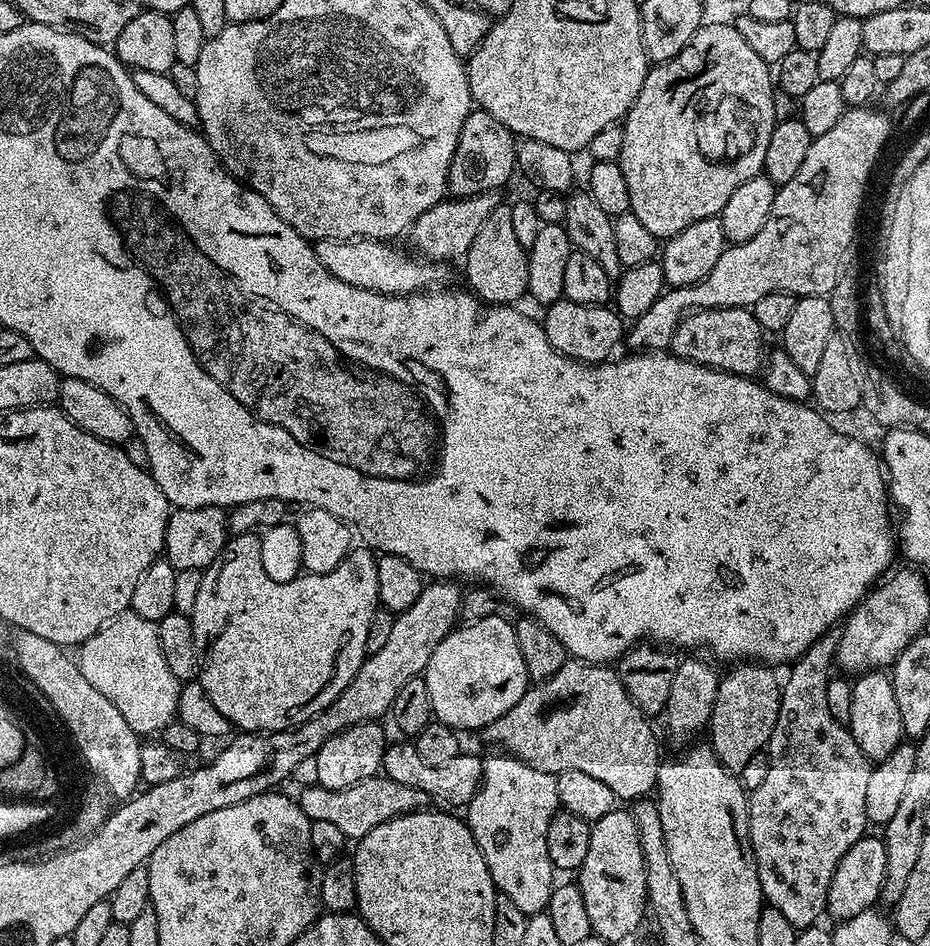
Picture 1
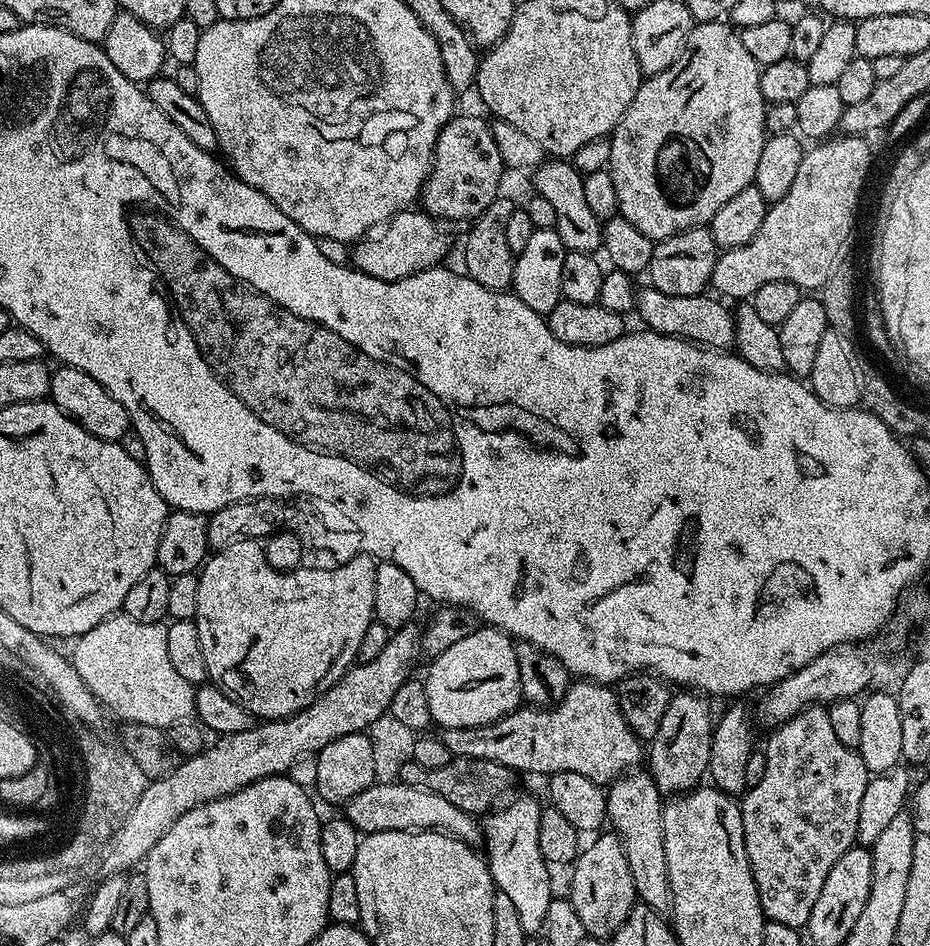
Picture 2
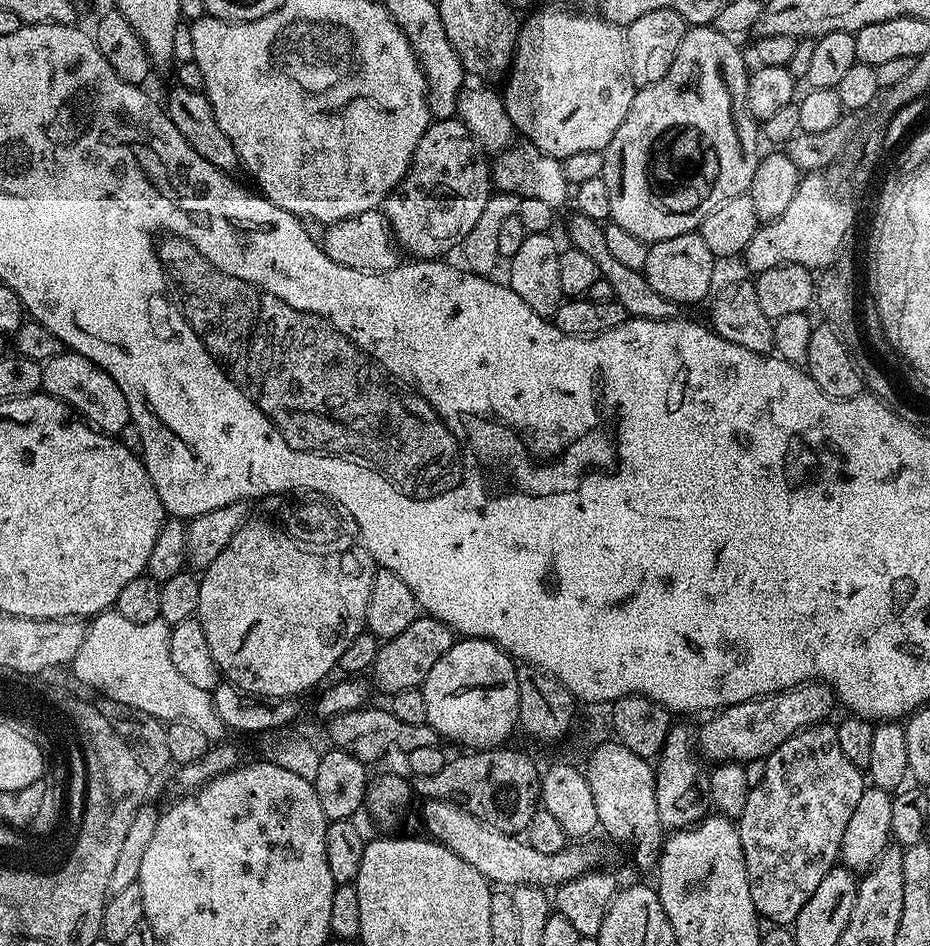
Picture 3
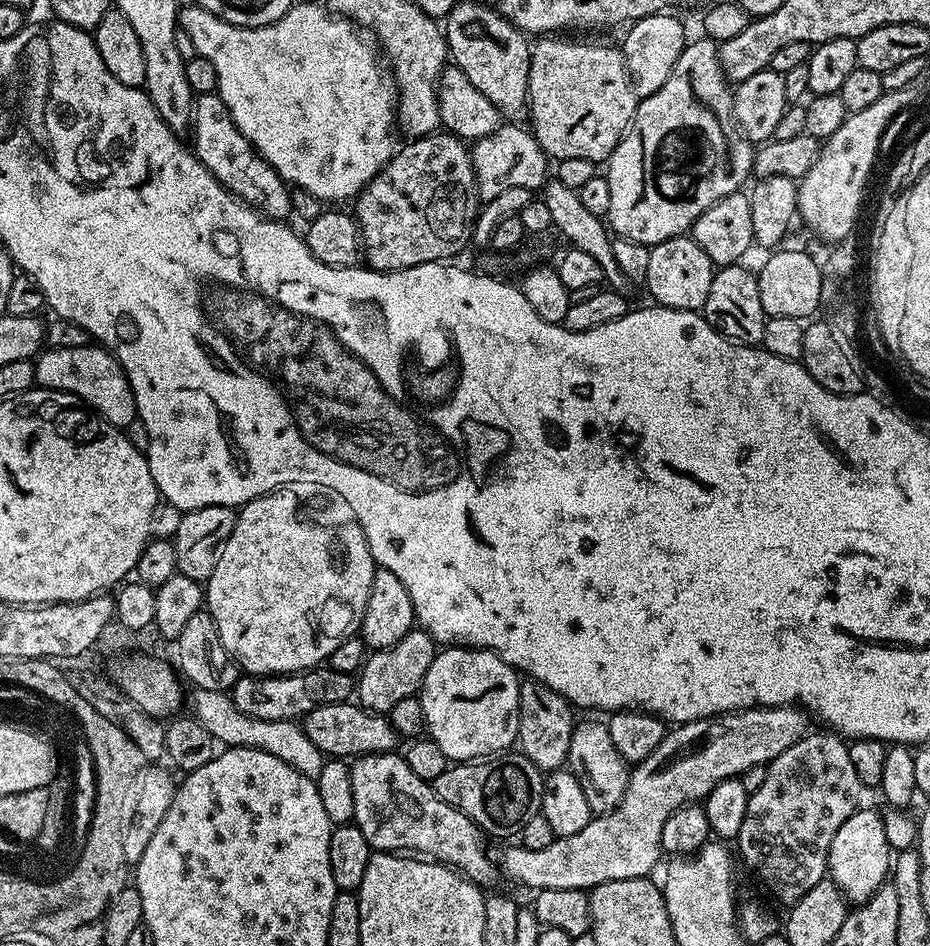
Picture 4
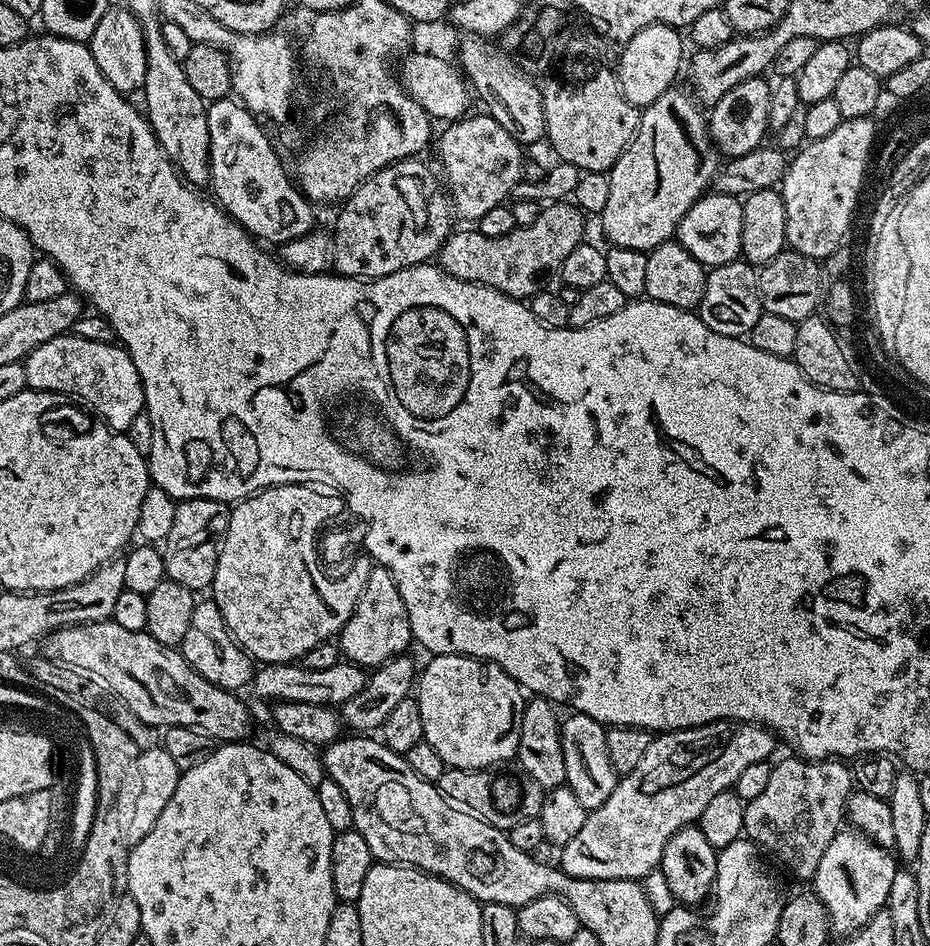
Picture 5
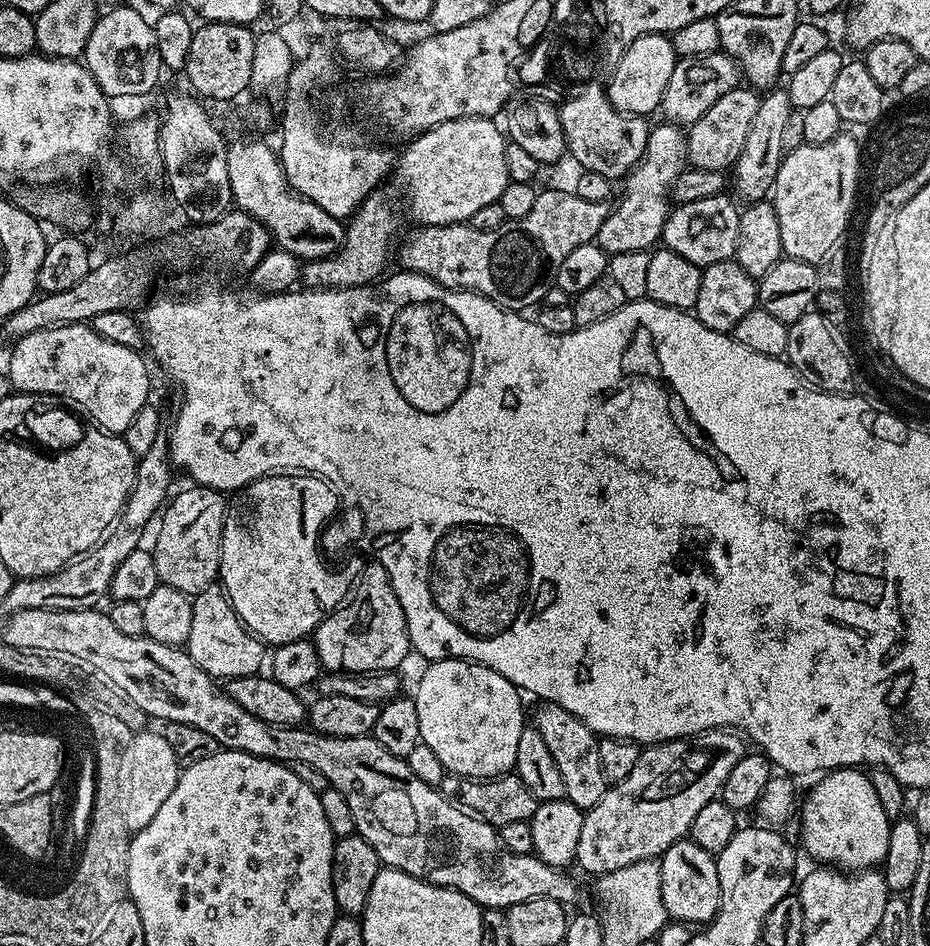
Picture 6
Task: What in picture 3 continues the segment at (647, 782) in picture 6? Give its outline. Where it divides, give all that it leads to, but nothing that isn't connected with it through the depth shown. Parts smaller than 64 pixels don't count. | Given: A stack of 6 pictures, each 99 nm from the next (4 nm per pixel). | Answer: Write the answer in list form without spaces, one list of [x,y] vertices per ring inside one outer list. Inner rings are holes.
[[[823,682],[795,684],[781,692],[772,692],[754,700],[717,711],[704,725],[698,728],[698,748],[705,761],[711,762],[747,762],[763,760],[786,738],[798,734],[811,724],[818,724],[829,719],[828,711],[834,705],[834,693]],[[425,799],[424,828],[431,839],[444,844],[478,870],[496,886],[559,886],[568,880],[578,878],[584,872],[591,872],[597,867],[600,852],[592,842],[572,842],[567,848],[558,850],[558,854],[542,854],[528,844],[527,839],[519,835],[503,832],[459,808],[449,800]],[[512,884],[512,885],[508,885]]]

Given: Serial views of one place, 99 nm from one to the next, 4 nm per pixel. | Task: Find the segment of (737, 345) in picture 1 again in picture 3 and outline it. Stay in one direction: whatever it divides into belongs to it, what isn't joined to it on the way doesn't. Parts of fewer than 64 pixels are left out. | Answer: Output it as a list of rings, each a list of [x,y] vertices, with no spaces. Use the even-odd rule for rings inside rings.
[[[573,213],[568,224],[569,245],[582,254],[587,254],[594,260],[598,266],[601,279],[608,281],[611,286],[612,295],[633,319],[641,320],[671,320],[677,315],[677,305],[671,300],[664,300],[662,294],[658,294],[648,279],[644,277],[641,271],[632,271],[628,266],[622,265],[622,262],[616,261],[607,247],[603,225],[594,219],[590,219],[582,213]]]

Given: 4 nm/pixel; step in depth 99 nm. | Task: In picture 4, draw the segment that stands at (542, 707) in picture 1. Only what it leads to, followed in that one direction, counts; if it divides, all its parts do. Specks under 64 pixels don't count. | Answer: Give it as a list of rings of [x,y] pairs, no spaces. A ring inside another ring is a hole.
[[[356,702],[319,704],[302,718],[306,738],[322,750],[328,758],[359,758],[375,752],[391,752],[397,746],[398,737],[387,715],[369,712]]]

